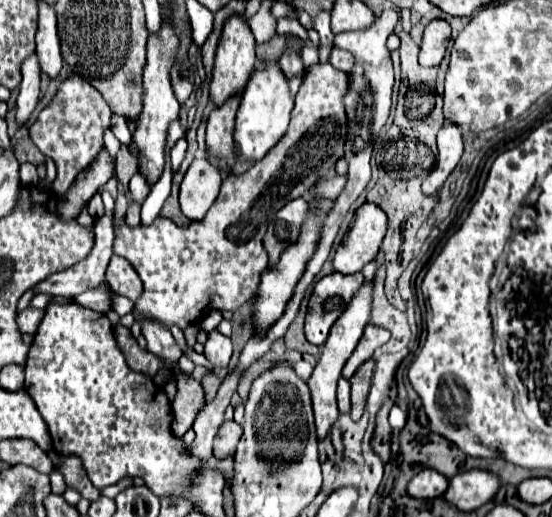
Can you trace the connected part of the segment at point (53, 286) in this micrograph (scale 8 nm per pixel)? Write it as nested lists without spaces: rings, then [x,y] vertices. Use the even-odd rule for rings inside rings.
[[[101,193],[101,197],[103,197],[103,201],[105,201],[105,207],[107,207],[107,215],[103,215],[101,219],[97,219],[95,221],[95,245],[93,245],[93,249],[89,251],[89,255],[81,261],[81,263],[77,263],[77,265],[73,265],[73,267],[69,267],[69,269],[65,269],[65,271],[59,271],[57,275],[51,275],[49,279],[45,279],[45,281],[41,281],[37,287],[35,287],[35,291],[37,293],[49,293],[49,295],[53,295],[53,297],[75,297],[75,295],[79,295],[79,293],[83,293],[83,291],[87,291],[87,289],[95,289],[95,287],[99,287],[101,283],[105,283],[105,269],[107,269],[107,263],[109,263],[109,259],[111,259],[111,255],[113,255],[113,249],[111,249],[111,245],[113,245],[113,227],[111,227],[111,215],[109,215],[109,211],[111,211],[111,207],[113,207],[113,199],[111,199],[111,195],[109,193]]]

